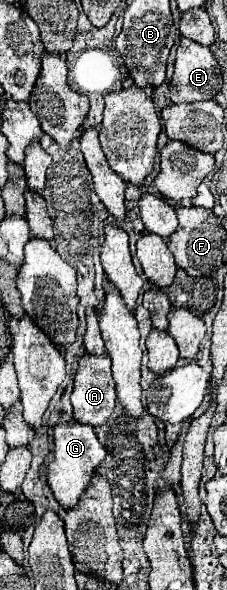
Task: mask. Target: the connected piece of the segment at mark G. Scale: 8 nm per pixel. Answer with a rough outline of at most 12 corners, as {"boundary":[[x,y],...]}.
{"boundary":[[55,426],[47,484],[65,508],[79,504],[107,456],[95,430]]}

